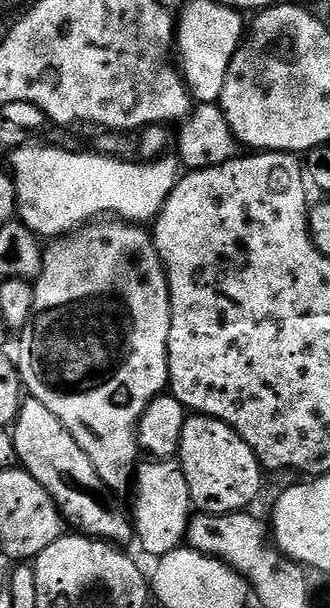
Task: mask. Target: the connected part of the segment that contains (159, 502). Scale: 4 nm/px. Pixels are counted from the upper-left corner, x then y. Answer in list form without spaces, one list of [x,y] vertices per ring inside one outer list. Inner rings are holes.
[[[146,460],[137,467],[136,470],[136,490],[138,486],[138,495],[134,498],[134,510],[132,509],[132,525],[136,535],[136,542],[142,545],[142,550],[146,554],[151,554],[154,560],[163,558],[168,552],[179,549],[187,541],[187,530],[189,528],[190,519],[192,517],[192,503],[190,500],[190,493],[188,492],[188,480],[184,480],[184,472],[181,465],[174,460]]]

